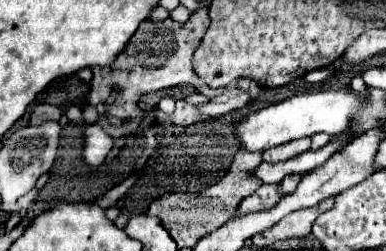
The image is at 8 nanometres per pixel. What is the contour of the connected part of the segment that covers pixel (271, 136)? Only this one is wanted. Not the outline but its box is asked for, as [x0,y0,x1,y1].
[233,87,365,151]

